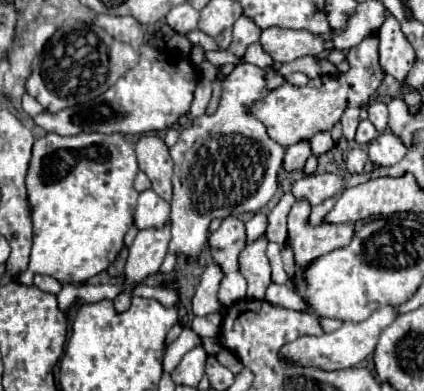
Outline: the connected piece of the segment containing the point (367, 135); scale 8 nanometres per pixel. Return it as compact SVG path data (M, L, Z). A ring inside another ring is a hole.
M366 119L366 121L360 121L354 141L356 141L358 145L368 145L372 139L376 139L376 135L378 135L376 127L372 127L372 123Z

